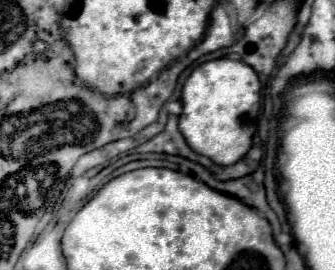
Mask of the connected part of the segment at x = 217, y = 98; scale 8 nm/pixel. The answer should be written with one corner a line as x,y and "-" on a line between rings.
219,58
219,60
209,60
205,64
197,66
183,84
181,102
183,102
183,112
179,116
179,128
181,128
181,134
185,136
187,144
197,154
209,156
219,166
231,166
249,152
249,148
253,144
253,134
257,130
261,82
259,82
255,70
249,68
245,62
231,60
231,58

